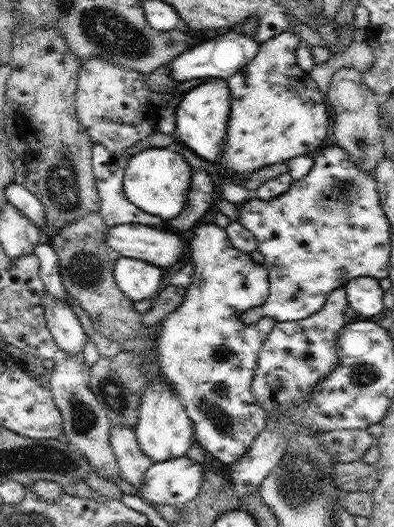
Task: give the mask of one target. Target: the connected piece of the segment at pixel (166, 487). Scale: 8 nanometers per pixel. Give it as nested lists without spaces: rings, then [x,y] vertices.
[[[186,455],[168,459],[161,463],[154,463],[147,468],[143,478],[143,485],[138,489],[138,495],[141,495],[145,501],[152,501],[159,505],[183,506],[195,499],[195,496],[199,493],[206,464],[207,462],[195,462]]]

